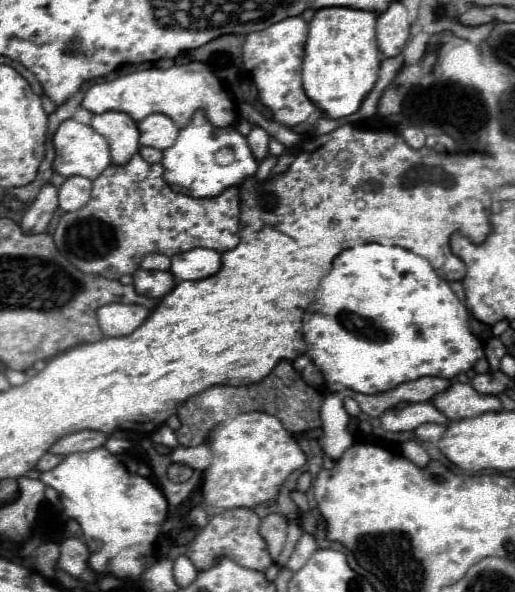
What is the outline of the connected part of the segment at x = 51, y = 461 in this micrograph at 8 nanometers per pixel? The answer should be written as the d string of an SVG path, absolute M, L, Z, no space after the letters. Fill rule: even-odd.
M46 453L46 455L38 461L36 469L38 469L40 473L44 473L44 471L50 471L52 467L56 467L60 461L62 461L62 455L52 455L52 453Z

